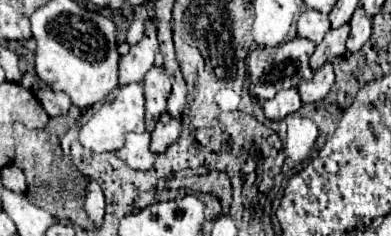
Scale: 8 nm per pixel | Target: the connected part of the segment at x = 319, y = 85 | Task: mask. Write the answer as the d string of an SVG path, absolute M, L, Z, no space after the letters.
M326 63L324 67L320 67L314 73L314 77L310 81L300 79L296 89L302 97L302 103L314 103L314 101L324 99L328 95L328 91L332 89L332 85L334 85L334 71L332 71L332 65Z

